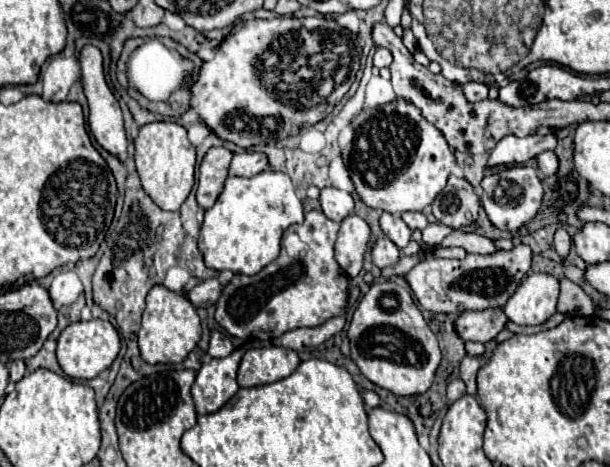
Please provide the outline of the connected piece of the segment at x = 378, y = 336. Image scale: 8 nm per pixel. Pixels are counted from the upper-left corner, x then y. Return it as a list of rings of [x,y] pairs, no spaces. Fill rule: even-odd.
[[[394,281],[372,283],[352,315],[348,337],[352,349],[350,357],[374,385],[394,395],[418,395],[432,385],[440,363],[440,349],[436,335],[424,321],[408,287]]]

